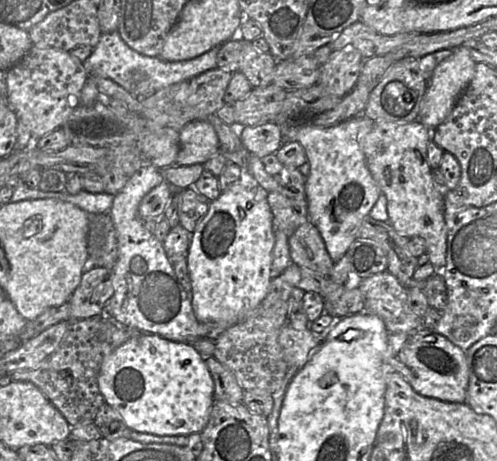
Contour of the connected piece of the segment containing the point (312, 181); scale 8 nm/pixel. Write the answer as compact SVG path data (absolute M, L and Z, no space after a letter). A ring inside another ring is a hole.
M362 113L330 127L303 127L295 136L310 163L306 180L309 221L318 229L334 262L343 257L357 239L359 227L382 193L367 167L361 148L362 138L374 124Z

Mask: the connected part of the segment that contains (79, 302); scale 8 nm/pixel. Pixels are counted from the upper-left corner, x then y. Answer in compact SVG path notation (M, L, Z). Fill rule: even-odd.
M103 267L86 269L81 277L79 286L67 301L70 305L70 320L80 320L93 316L100 316L102 309L113 294L114 286L112 269Z

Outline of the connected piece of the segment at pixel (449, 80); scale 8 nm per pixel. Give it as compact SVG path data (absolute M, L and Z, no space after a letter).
M465 47L454 48L428 81L418 121L431 130L443 123L475 75L476 62Z

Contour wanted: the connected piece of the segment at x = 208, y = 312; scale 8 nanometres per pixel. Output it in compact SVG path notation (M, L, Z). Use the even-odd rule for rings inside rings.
M240 180L210 203L208 213L198 223L187 254L192 283L192 307L200 323L215 323L223 330L243 321L257 307L269 291L273 248L274 219L267 200L268 192L261 186L247 188Z

